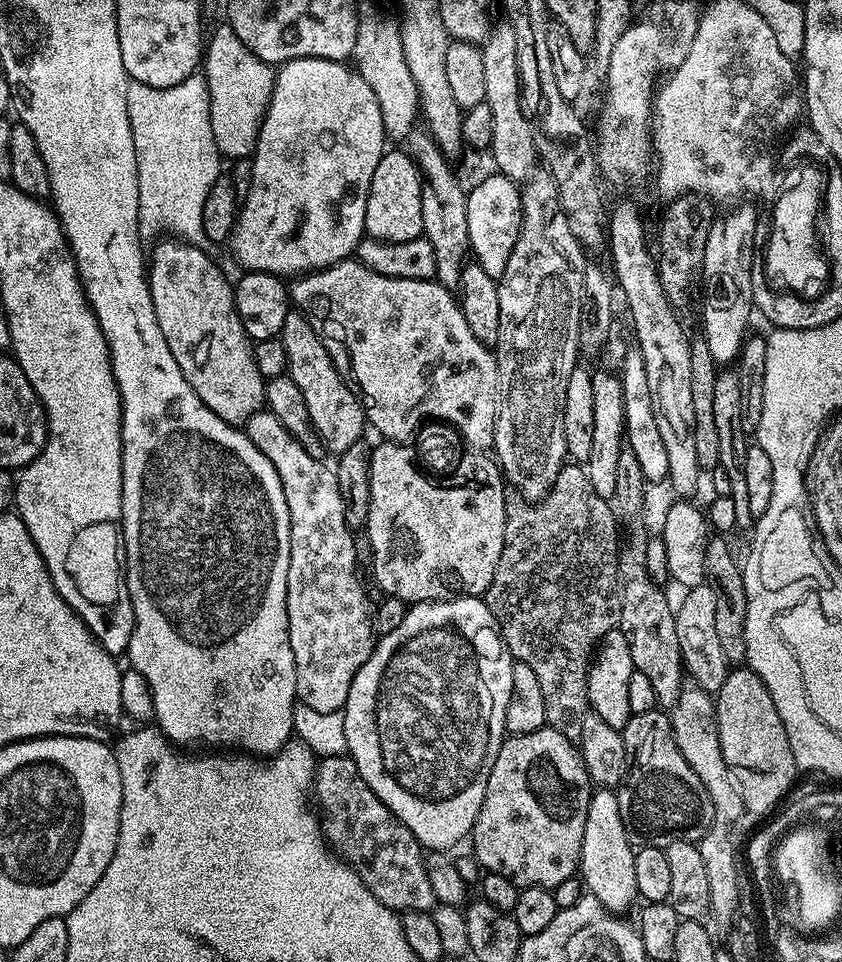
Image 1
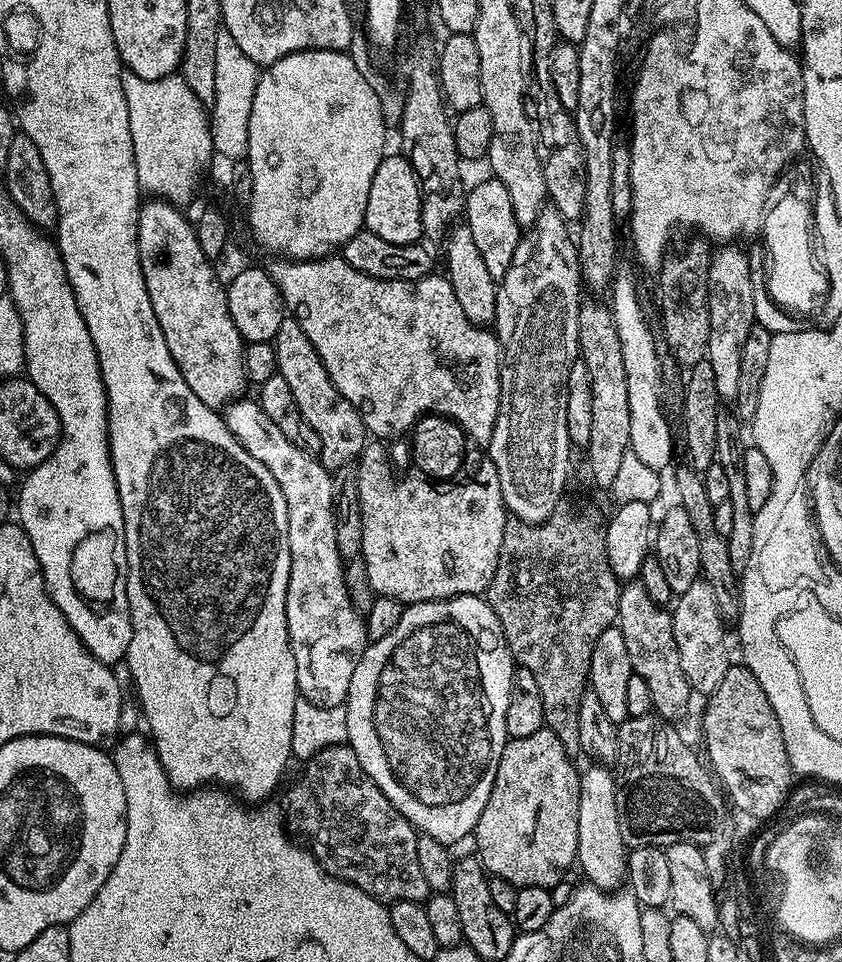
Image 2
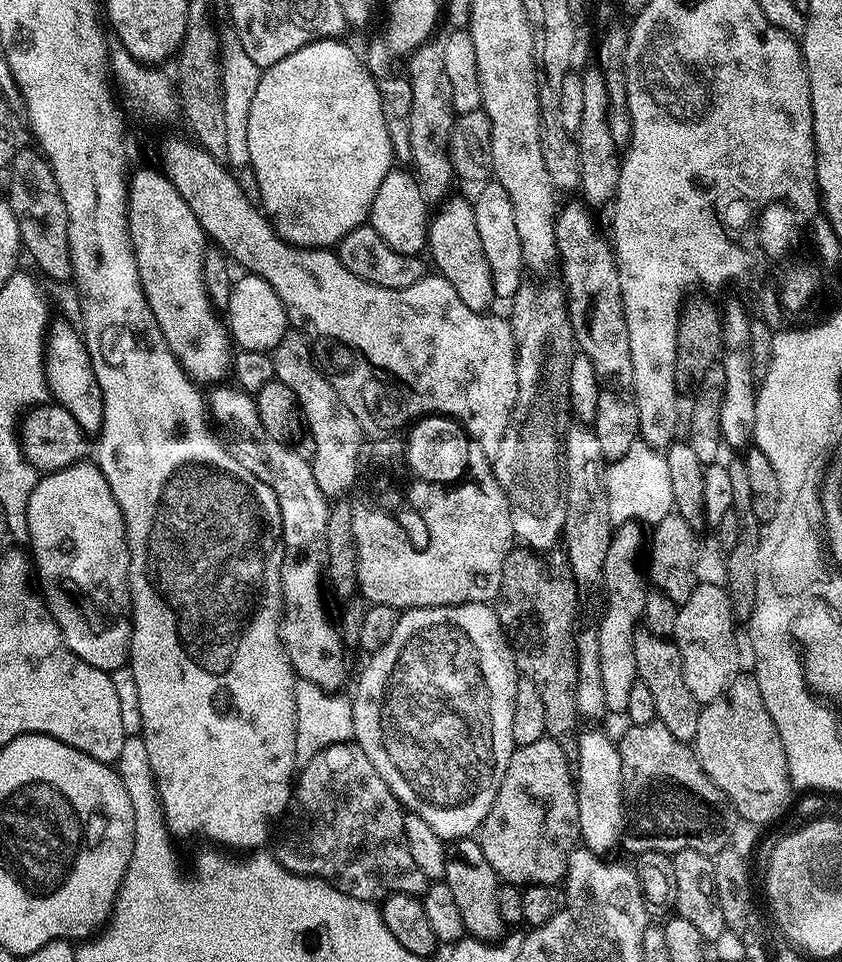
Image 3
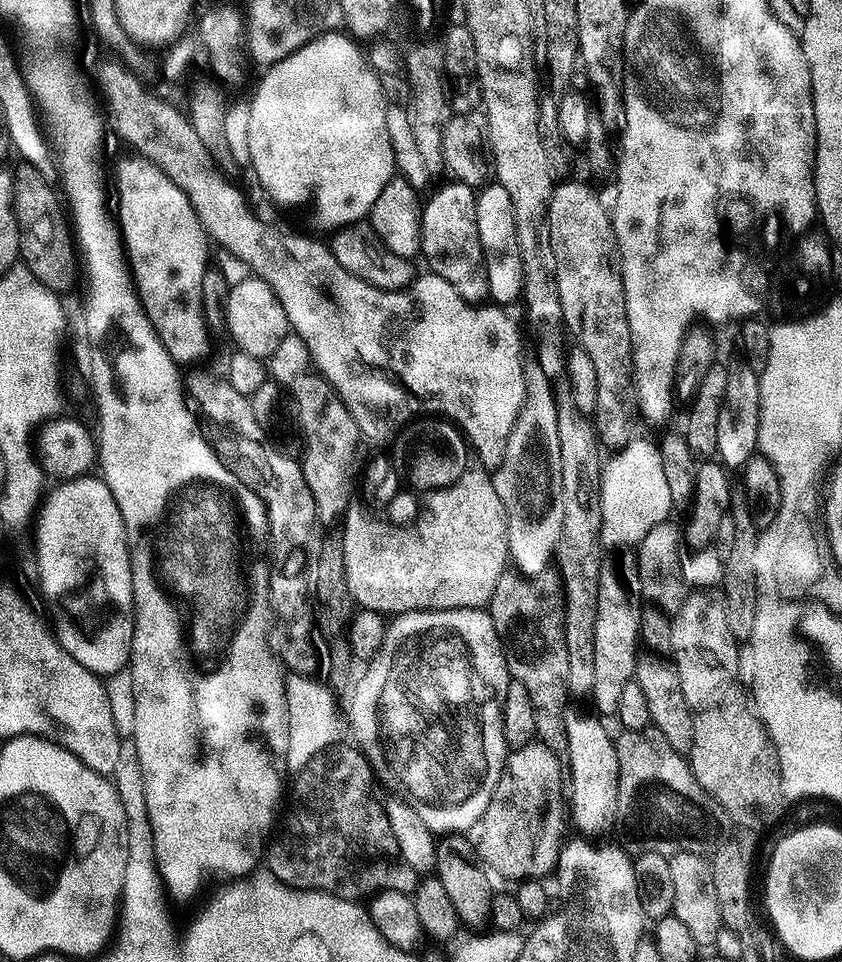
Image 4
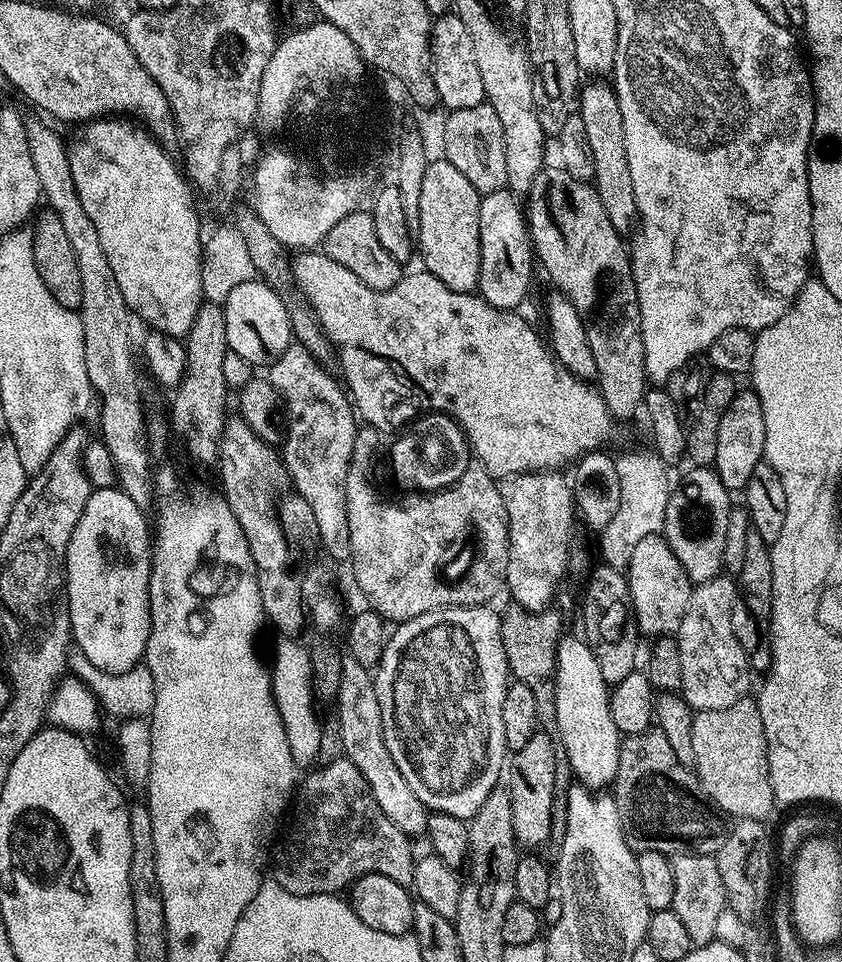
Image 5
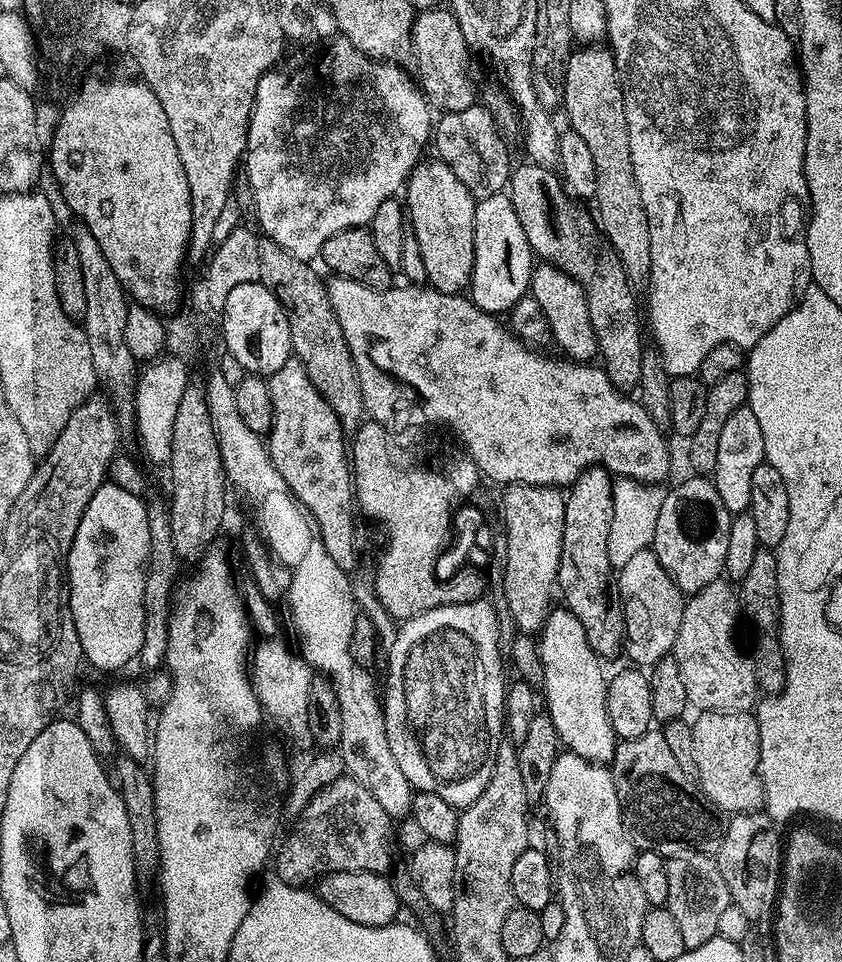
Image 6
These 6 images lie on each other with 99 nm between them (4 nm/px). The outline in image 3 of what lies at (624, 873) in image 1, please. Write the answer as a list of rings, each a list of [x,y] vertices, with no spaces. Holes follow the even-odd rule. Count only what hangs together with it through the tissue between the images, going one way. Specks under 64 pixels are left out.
[[[600,732],[579,733],[578,795],[580,797],[580,840],[588,851],[601,858],[607,857],[612,844],[623,834],[624,794],[620,783],[620,749],[606,740]]]

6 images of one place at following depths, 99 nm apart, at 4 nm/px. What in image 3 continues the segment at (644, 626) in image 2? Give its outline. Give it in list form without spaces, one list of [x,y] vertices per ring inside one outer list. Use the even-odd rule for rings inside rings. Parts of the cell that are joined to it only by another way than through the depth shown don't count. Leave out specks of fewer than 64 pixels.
[[[637,631],[634,638],[634,662],[639,680],[650,686],[650,694],[654,694],[654,702],[659,723],[670,730],[674,738],[684,743],[691,743],[697,734],[700,708],[697,700],[686,688],[686,678],[682,674],[682,654],[675,640],[661,638],[655,631]]]

